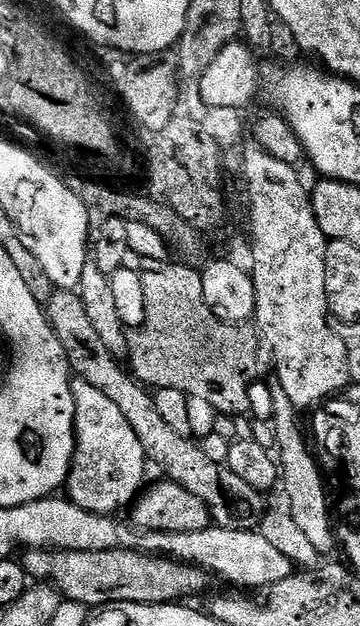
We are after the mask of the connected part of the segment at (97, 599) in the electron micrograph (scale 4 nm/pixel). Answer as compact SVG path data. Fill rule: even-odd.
M28 549L23 552L22 566L29 580L49 584L64 599L78 601L89 609L103 609L114 603L176 603L200 595L208 587L210 576L193 563L179 563L159 555L143 555L140 551L106 549L105 551L46 551Z

